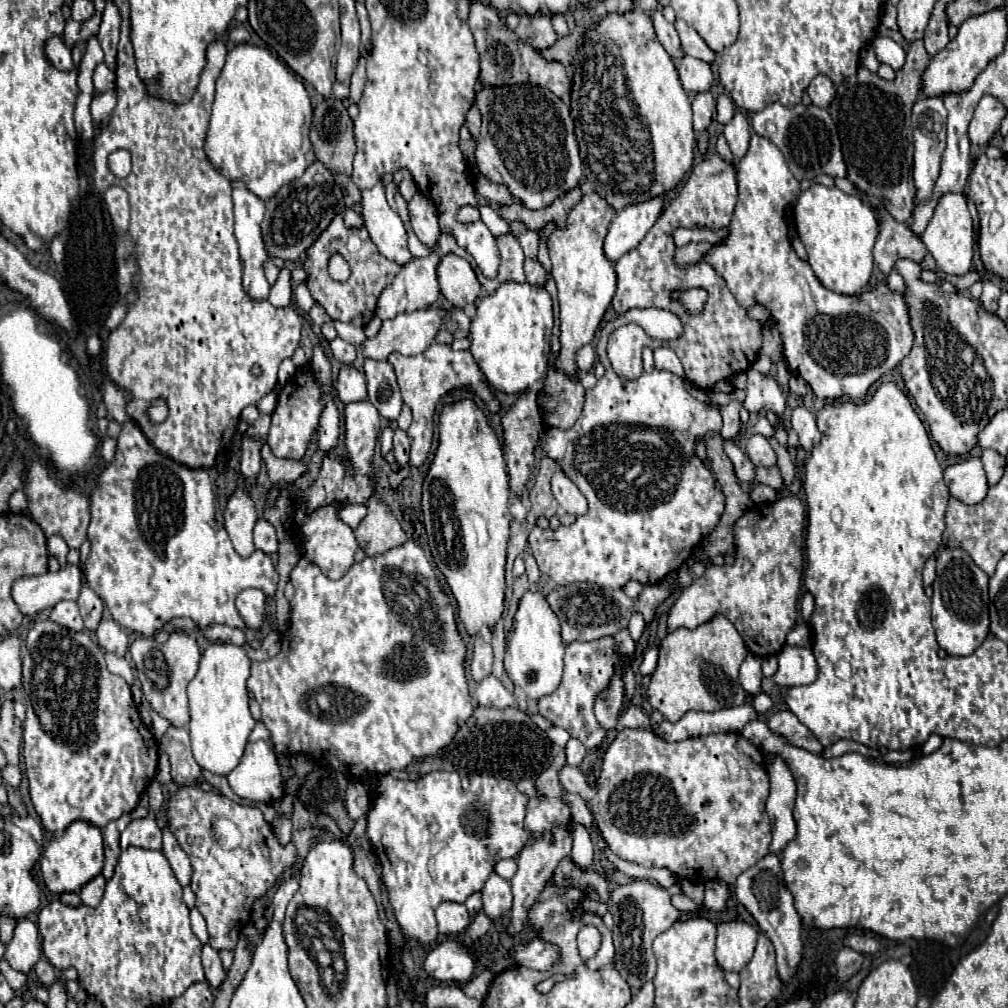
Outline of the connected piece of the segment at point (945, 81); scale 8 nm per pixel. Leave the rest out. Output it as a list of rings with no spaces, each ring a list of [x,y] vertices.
[[[995,8],[991,12],[971,16],[959,26],[959,34],[937,56],[931,58],[923,74],[923,94],[943,96],[947,92],[965,92],[973,86],[975,78],[987,68],[987,64],[999,56],[1007,42],[1007,8]]]

